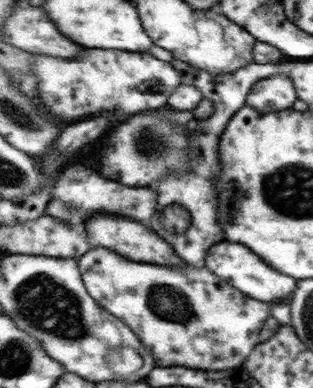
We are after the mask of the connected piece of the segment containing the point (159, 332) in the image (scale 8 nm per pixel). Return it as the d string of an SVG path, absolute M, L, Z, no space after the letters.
M92 247L78 260L83 271L87 291L109 314L112 314L131 328L140 341L152 349L154 359L160 367L190 367L220 371L242 365L252 349L260 343L260 333L266 319L270 317L270 303L256 301L244 292L240 293L231 283L220 279L206 267L164 266L152 263L128 261L106 247Z

